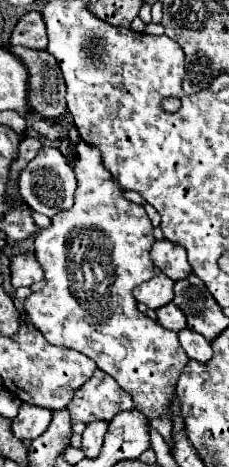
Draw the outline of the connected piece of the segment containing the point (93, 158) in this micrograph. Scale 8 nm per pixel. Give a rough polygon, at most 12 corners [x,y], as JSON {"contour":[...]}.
{"contour":[[76,144],[74,206],[36,234],[50,344],[172,418],[188,364],[138,312],[152,222]]}

